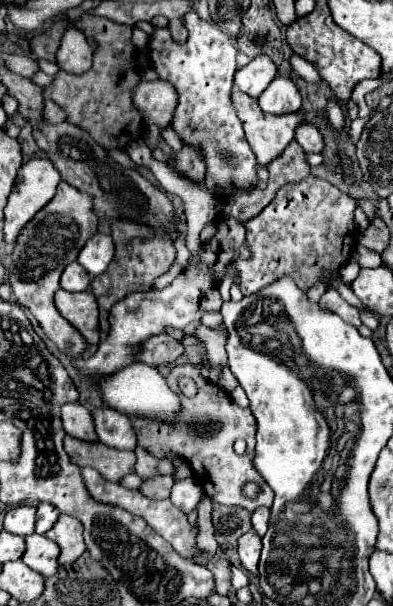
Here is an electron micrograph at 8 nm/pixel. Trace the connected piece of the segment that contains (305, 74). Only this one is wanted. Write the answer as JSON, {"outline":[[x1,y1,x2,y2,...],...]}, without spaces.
{"outline":[[292,55,292,57,290,57,290,65,292,65,294,73,300,75,302,79,312,81,312,83,318,83,318,81,320,81,320,73,318,73,316,65,310,63,310,61,306,61,304,57,300,57,300,55]]}

